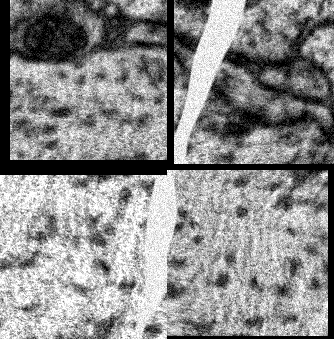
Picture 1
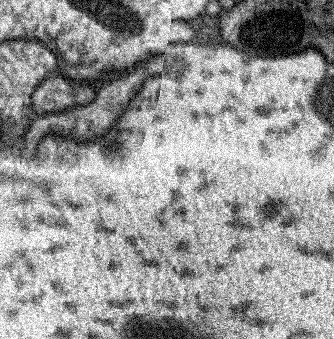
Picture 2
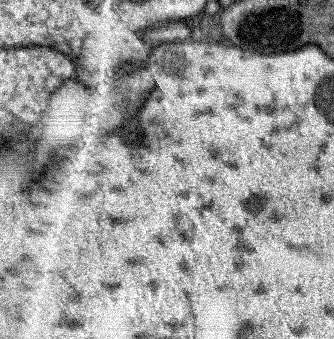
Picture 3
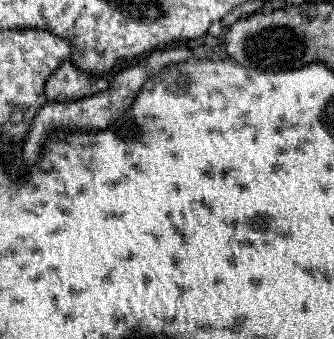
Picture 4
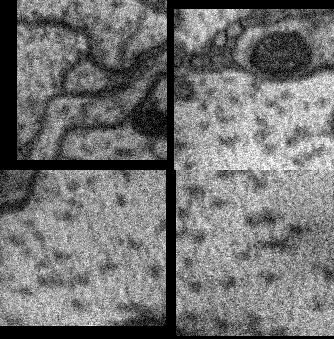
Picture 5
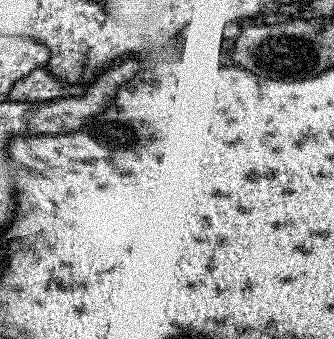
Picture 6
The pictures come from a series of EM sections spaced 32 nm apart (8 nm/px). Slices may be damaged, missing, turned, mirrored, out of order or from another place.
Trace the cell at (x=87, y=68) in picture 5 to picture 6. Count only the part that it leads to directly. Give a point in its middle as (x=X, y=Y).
(x=36, y=87)

